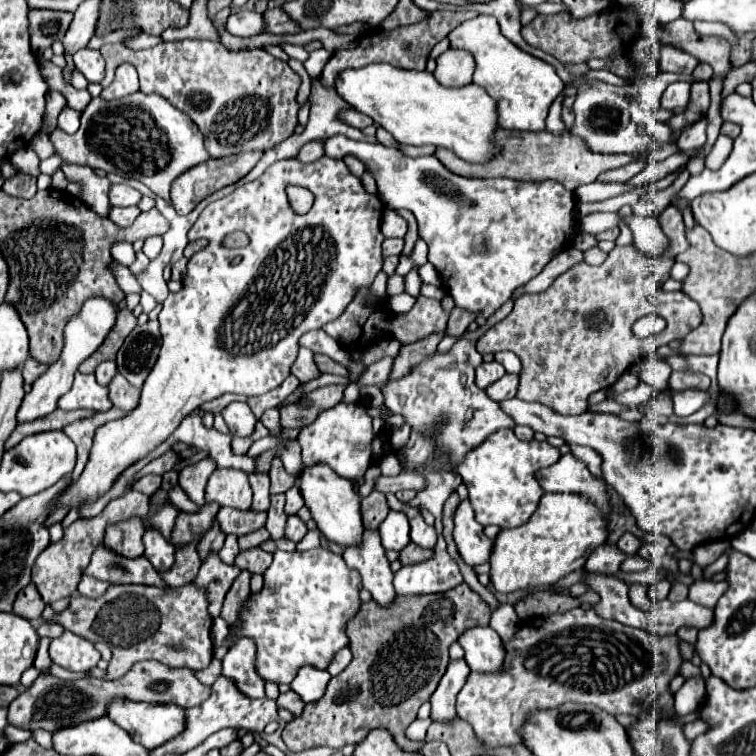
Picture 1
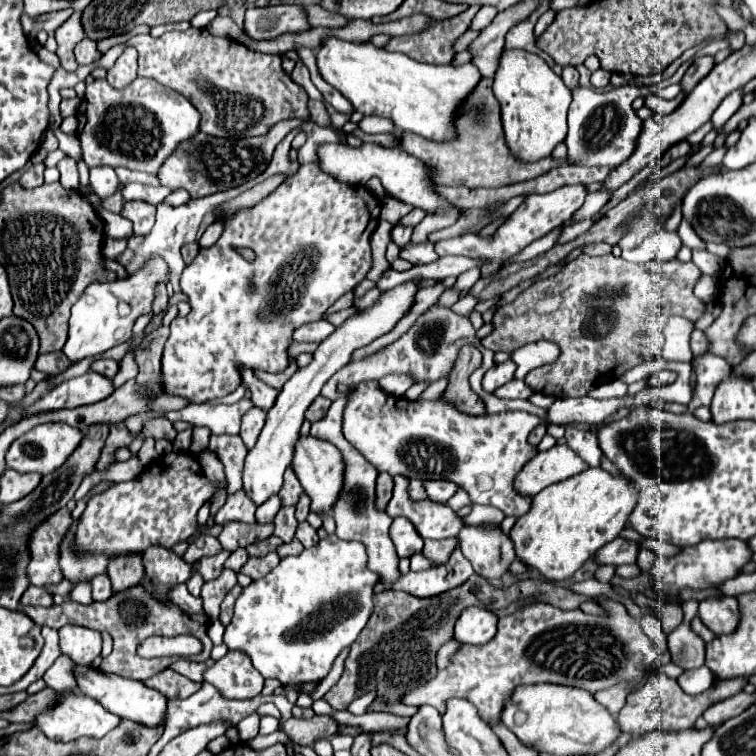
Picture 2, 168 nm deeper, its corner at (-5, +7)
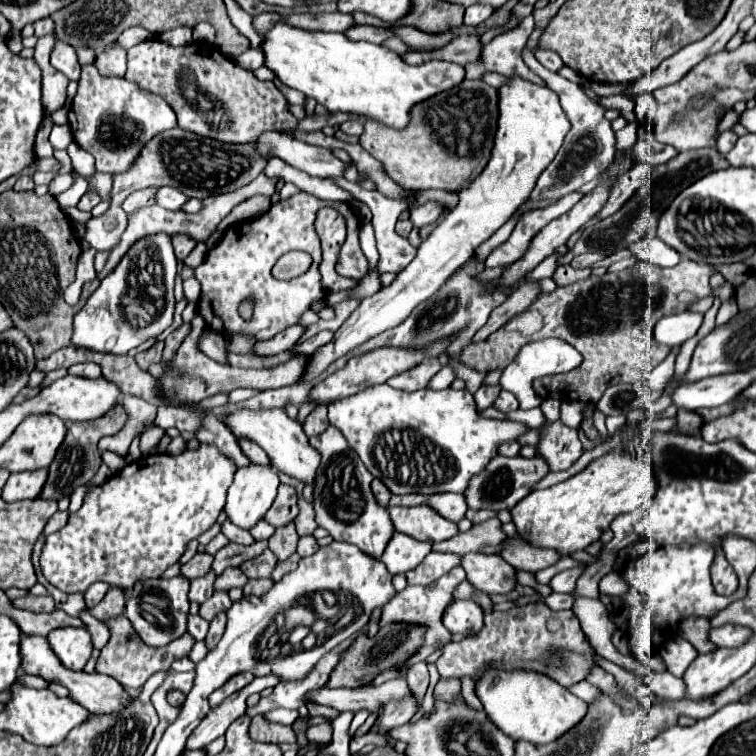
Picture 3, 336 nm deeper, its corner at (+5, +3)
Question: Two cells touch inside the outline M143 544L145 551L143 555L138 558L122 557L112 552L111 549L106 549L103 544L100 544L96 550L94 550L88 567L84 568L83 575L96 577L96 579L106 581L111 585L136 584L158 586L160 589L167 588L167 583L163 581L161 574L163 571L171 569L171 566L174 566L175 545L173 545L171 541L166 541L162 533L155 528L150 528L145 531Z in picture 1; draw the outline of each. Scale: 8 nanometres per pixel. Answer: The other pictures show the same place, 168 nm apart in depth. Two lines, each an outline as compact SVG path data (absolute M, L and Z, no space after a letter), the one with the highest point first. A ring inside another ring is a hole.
M150 528L143 536L145 551L143 553L147 561L153 565L158 574L171 569L175 563L175 545L166 541L158 529Z
M103 544L94 550L83 575L96 577L111 585L136 584L167 588L167 583L163 581L161 574L154 570L144 555L138 558L122 557L111 549L106 549Z

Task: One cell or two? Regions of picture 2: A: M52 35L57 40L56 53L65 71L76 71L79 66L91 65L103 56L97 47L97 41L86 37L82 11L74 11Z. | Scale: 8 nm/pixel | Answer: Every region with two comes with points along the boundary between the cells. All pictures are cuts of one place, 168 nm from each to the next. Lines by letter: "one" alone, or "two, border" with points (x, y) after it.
A: two, border (85, 37), (73, 48), (74, 57), (80, 65)

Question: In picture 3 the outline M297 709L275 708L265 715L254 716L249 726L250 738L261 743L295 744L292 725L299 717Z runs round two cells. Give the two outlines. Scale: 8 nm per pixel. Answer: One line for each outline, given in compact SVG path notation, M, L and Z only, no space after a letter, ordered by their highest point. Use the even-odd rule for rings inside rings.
M275 708L269 713L265 713L264 718L283 725L293 725L293 722L298 719L299 712L297 709Z
M264 715L254 716L249 726L250 738L261 743L278 745L295 744L297 738L292 731L292 725L270 722Z

